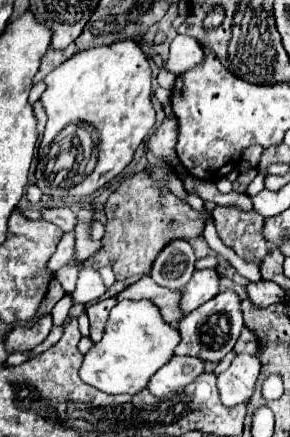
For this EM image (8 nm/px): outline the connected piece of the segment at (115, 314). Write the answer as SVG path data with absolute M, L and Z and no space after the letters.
M123 300L111 308L103 338L85 354L79 376L85 384L105 394L137 394L147 386L149 378L171 360L179 340L179 330L165 324L159 308L149 300Z

